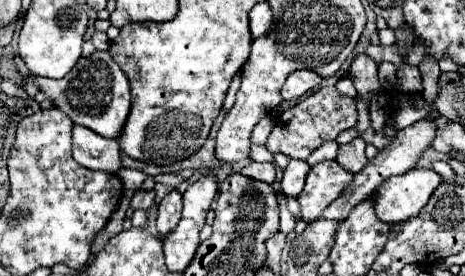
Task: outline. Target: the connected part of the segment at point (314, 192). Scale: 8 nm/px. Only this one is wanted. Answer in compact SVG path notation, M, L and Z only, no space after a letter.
M322 161L314 165L298 197L302 221L308 225L314 223L322 211L342 195L346 185L350 185L350 179L354 179L354 173L346 171L338 161Z

